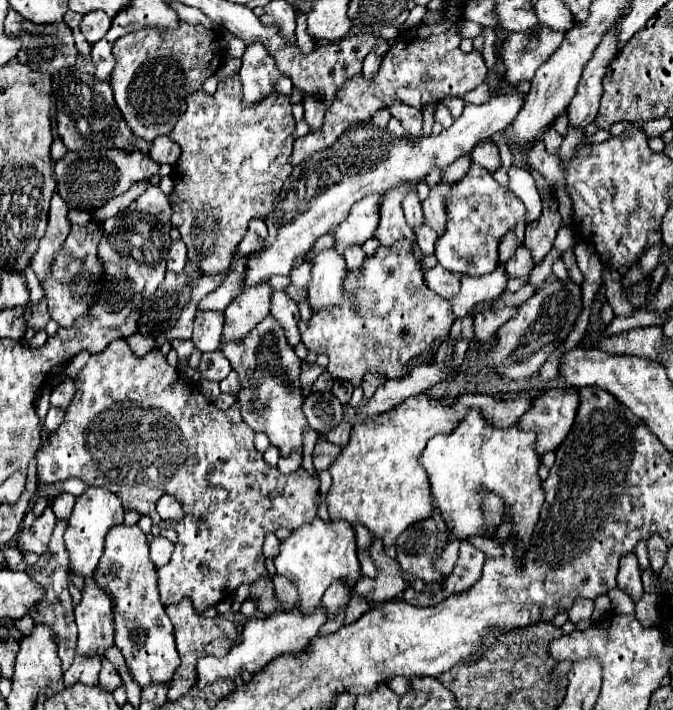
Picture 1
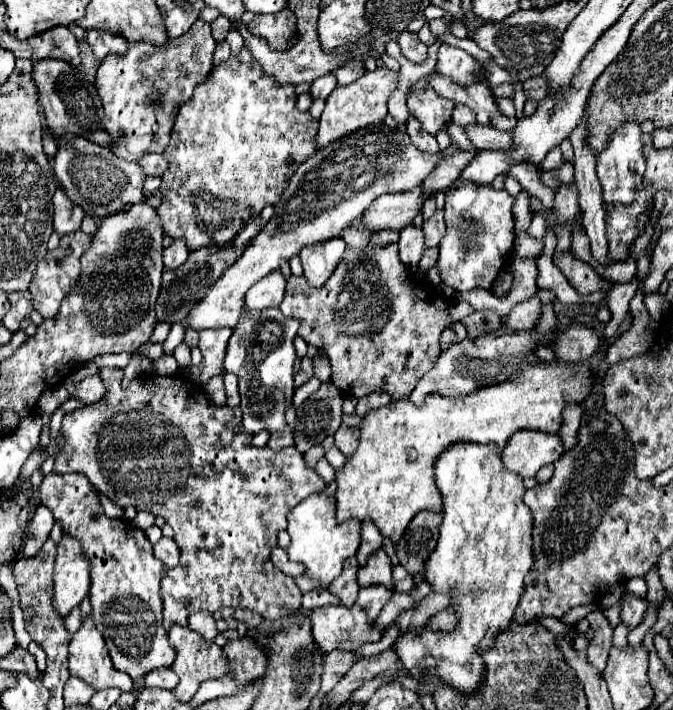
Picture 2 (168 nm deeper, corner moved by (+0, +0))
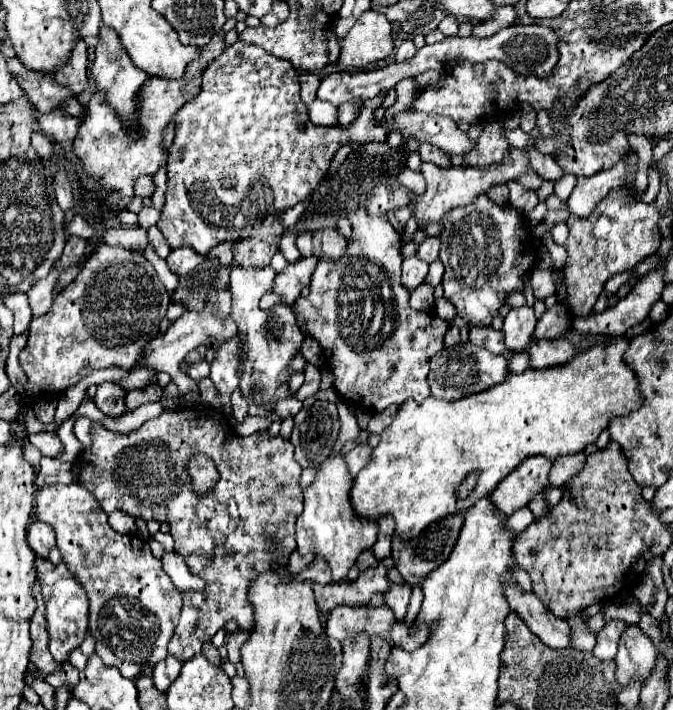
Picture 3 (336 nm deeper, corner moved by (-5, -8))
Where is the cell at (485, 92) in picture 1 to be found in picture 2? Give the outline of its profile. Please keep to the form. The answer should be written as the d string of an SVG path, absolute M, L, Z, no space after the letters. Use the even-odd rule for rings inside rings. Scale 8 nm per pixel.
M463 104L455 105L451 118L451 121L454 121L453 123L463 127L476 122L475 114Z

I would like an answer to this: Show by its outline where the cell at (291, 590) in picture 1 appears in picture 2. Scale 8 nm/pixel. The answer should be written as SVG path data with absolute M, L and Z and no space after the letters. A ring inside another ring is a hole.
M314 589L302 597L302 609L318 609L324 605L340 605L340 599L332 595L328 589Z

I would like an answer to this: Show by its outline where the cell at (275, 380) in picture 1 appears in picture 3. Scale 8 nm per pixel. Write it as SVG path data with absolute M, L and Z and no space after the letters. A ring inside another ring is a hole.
M271 267L263 269L231 269L231 295L233 295L233 319L239 327L241 337L241 361L239 361L239 391L249 405L251 417L269 417L275 409L277 397L275 391L283 385L279 379L295 353L299 353L303 343L303 333L295 321L291 307L277 305L273 309L263 311L259 307L259 299L271 289L275 279L275 271Z

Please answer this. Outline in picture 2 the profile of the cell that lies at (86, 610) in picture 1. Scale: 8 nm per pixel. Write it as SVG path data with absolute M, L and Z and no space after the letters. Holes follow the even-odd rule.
M88 617L80 631L74 633L70 641L68 655L70 675L82 679L94 691L116 687L120 691L132 691L132 679L126 673L118 673L108 657L108 649L102 641L102 635L94 629L92 617Z

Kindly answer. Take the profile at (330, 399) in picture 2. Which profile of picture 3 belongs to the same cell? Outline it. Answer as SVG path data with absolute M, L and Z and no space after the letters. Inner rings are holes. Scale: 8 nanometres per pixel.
M315 399L311 405L305 405L295 417L295 427L291 435L291 443L295 447L295 459L301 467L319 467L331 453L333 443L337 441L339 435L339 415L337 415L337 405L331 401L319 401Z

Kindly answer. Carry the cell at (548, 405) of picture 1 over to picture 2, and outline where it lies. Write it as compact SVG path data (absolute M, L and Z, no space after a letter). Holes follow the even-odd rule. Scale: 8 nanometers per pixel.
M524 431L514 433L502 451L502 463L510 473L520 477L534 477L542 465L554 463L562 457L562 441L558 435Z

